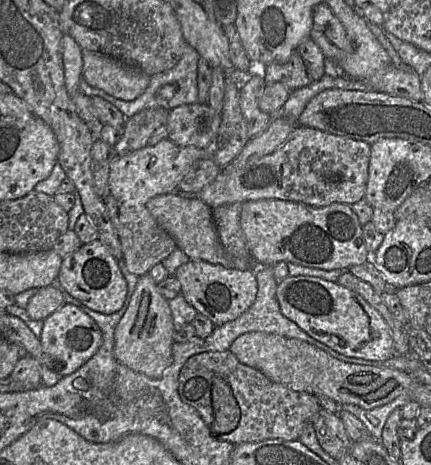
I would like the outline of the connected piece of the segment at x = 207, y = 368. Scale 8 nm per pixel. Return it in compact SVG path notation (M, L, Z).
M229 351L202 352L191 356L182 366L178 377L178 394L181 401L193 407L203 422L211 426L214 420L211 403L211 383L214 377L224 379L240 409L237 427L227 433L215 435L217 439L238 445L269 439L298 440L305 425L321 409L315 395L290 390L270 381L260 371L240 363Z

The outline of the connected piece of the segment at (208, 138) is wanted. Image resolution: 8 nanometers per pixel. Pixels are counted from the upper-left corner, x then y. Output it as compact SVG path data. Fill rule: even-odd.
M206 103L186 104L169 111L167 139L182 147L204 149L216 136L221 114Z

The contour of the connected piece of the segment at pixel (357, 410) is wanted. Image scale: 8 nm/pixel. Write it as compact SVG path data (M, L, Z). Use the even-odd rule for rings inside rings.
M402 395L383 406L371 410L365 410L353 404L340 405L339 410L345 410L357 417L367 429L370 437L380 441L383 427L389 415L395 409L401 409L410 401L411 399L408 396Z

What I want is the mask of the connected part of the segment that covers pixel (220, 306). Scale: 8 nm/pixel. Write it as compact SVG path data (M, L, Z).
M190 260L173 275L181 285L181 294L196 311L207 317L215 327L235 320L254 303L258 285L255 272L228 269L219 264Z

